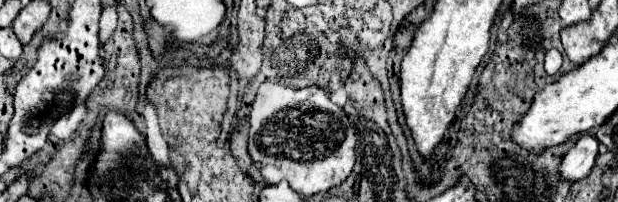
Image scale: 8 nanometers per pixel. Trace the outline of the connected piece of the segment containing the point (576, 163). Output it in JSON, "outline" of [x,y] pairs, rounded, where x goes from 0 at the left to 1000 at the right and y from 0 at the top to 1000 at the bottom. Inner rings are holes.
{"outline":[[[942,668],[926,738],[909,777],[909,807],[903,827],[906,896],[935,896],[945,886],[955,837],[961,827],[961,787],[968,777],[968,688],[955,668]]]}

